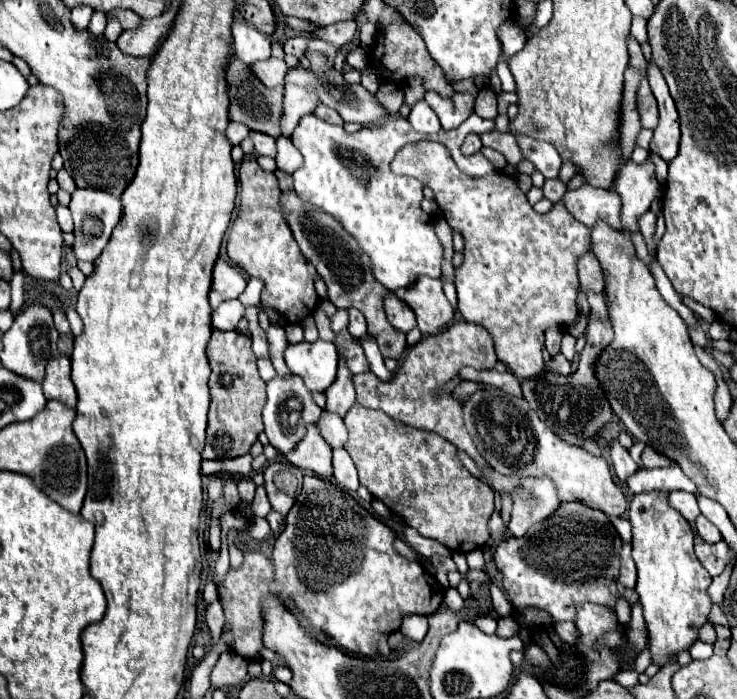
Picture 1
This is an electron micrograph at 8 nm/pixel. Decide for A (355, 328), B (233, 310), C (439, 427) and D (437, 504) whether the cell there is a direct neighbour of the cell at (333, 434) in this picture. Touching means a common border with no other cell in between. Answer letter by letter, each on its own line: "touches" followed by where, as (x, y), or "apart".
A: apart
B: apart
C: apart
D: touches (347, 431)

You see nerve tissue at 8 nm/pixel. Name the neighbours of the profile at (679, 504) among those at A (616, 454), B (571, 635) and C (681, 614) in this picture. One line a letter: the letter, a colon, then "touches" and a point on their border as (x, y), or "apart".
A: apart
B: apart
C: touches (677, 511)

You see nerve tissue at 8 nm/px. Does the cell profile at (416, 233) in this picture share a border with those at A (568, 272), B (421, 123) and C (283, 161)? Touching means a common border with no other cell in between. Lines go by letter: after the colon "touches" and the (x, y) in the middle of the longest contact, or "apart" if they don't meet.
A: touches (405, 174)
B: touches (415, 129)
C: touches (300, 154)

